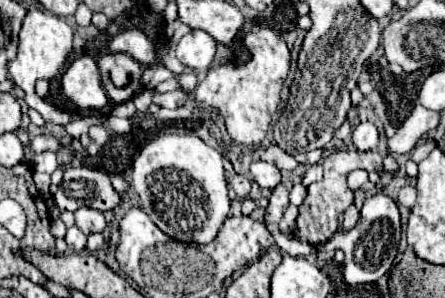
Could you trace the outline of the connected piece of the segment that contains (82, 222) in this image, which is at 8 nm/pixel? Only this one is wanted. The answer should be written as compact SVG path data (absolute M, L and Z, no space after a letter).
M82 207L76 211L76 227L84 233L84 235L90 235L90 233L102 233L104 227L106 227L106 219L100 211L94 211L90 207Z

